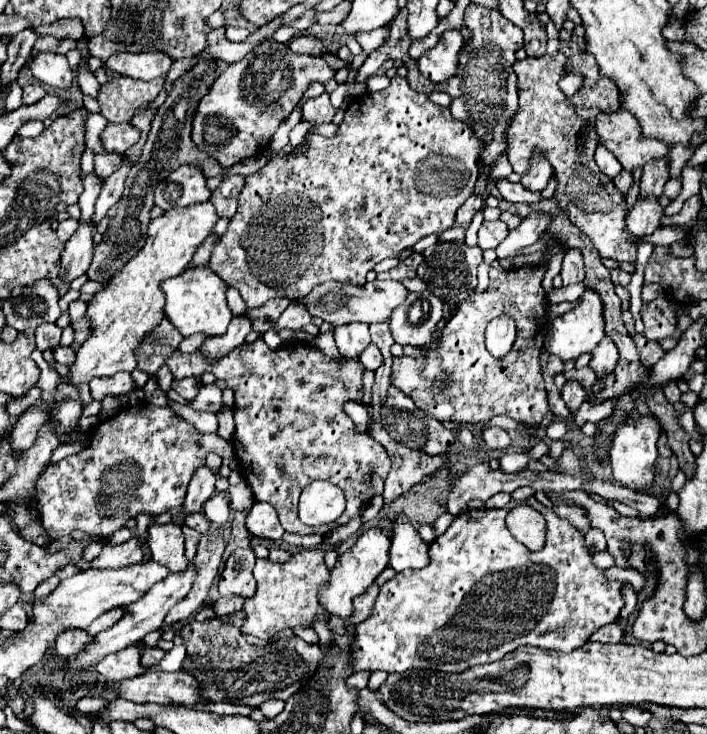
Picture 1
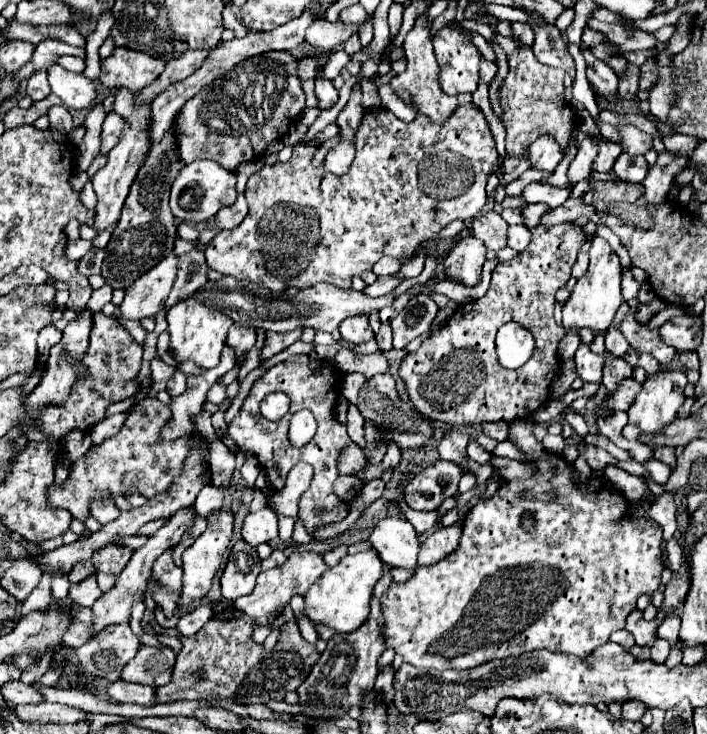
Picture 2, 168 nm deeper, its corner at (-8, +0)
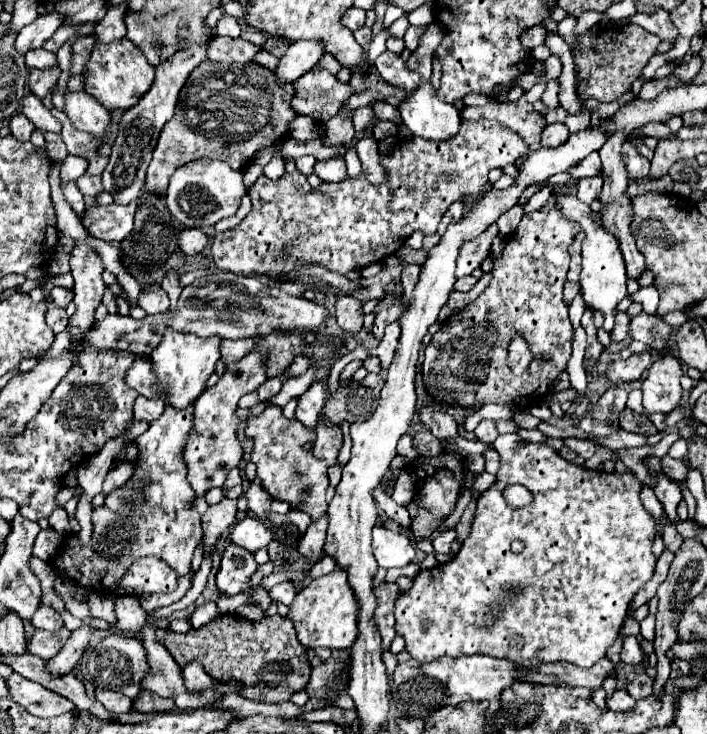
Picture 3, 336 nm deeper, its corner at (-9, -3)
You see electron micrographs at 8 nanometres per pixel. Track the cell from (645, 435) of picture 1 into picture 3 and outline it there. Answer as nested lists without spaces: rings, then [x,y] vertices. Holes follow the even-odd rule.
[[[660,354],[656,362],[648,368],[648,376],[642,382],[642,392],[644,392],[644,414],[670,414],[680,398],[682,398],[682,366],[680,360],[674,358],[672,354]]]

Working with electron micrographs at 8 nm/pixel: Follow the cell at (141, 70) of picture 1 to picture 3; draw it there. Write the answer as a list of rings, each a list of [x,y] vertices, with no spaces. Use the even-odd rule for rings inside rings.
[[[126,38],[112,44],[102,44],[102,46],[96,44],[84,74],[86,74],[84,90],[90,92],[108,110],[114,108],[126,110],[138,104],[138,100],[148,92],[150,84],[154,82],[154,66],[148,64],[146,56]]]

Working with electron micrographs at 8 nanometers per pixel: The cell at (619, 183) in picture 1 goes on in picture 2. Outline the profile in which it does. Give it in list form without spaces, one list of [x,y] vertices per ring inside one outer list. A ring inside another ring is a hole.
[[[621,153],[613,165],[613,171],[623,179],[623,181],[629,181],[629,183],[641,183],[647,175],[647,161],[643,155],[629,155],[629,153]]]

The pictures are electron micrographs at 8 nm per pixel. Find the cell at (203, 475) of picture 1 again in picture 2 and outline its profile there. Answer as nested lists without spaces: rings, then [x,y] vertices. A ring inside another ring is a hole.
[[[193,507],[181,509],[181,513],[177,513],[177,515],[173,515],[171,519],[167,519],[167,523],[165,523],[155,535],[151,535],[149,541],[147,541],[141,549],[133,551],[133,557],[131,557],[129,565],[121,571],[117,585],[115,585],[113,589],[109,589],[107,593],[103,593],[103,595],[93,603],[93,607],[91,607],[91,611],[93,611],[93,635],[97,635],[99,631],[103,631],[103,629],[105,629],[107,625],[111,625],[111,623],[123,623],[123,621],[129,623],[133,603],[139,601],[139,599],[143,599],[143,597],[139,595],[139,591],[143,591],[143,589],[147,587],[147,577],[149,577],[149,573],[151,573],[153,561],[155,561],[163,551],[167,551],[169,547],[173,547],[173,545],[183,537],[185,525],[189,525],[189,517],[193,517],[193,513],[195,513]]]

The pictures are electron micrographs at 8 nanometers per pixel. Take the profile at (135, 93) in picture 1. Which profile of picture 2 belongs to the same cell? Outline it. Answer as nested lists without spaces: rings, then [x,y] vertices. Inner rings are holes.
[[[189,49],[189,51],[185,51],[181,57],[169,61],[167,69],[157,77],[157,81],[153,85],[145,87],[143,91],[139,91],[137,97],[141,97],[143,101],[149,101],[149,97],[155,97],[159,91],[167,89],[169,83],[175,83],[175,81],[181,81],[181,79],[193,75],[201,67],[201,63],[211,55],[211,51],[213,49],[197,49],[197,51]]]

